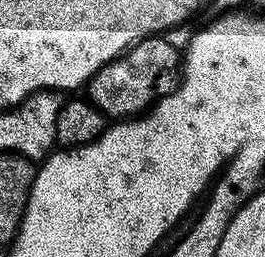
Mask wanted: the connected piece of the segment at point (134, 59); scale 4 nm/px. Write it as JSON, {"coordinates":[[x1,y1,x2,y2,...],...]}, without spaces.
{"coordinates":[[162,34,146,36,130,45,112,62,100,66,84,89,85,99,91,107,111,121,121,122,149,112,158,101,176,91,178,81,182,79,184,56,180,48,166,38]]}

